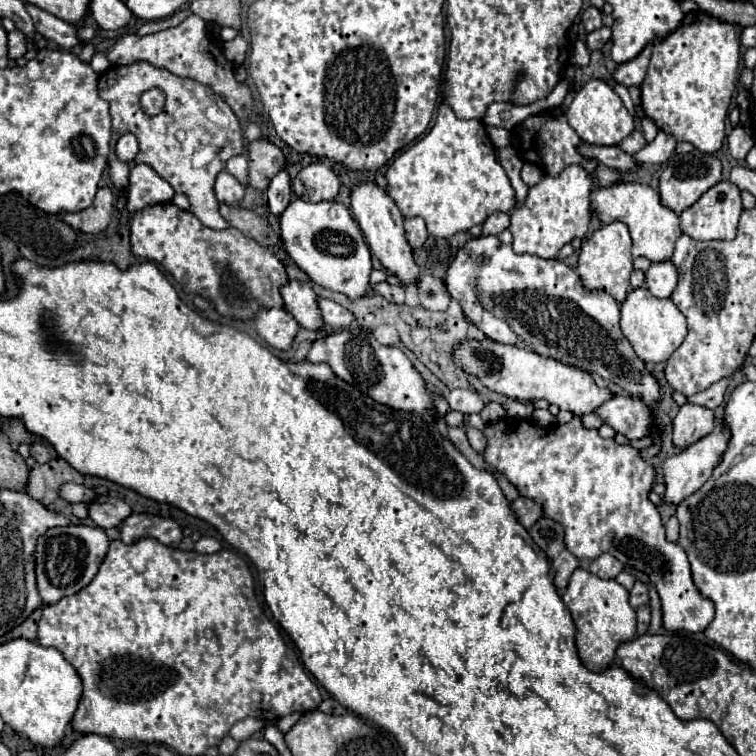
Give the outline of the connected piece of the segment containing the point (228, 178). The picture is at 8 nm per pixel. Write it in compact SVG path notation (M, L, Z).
M221 171L217 175L217 181L215 181L215 197L219 203L227 203L227 205L233 205L233 203L239 203L245 195L245 187L233 179L233 175L229 175L227 171Z

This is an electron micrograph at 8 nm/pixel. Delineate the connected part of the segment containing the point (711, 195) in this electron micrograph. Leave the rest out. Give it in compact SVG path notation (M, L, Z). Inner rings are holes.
M719 181L709 191L705 191L697 203L693 203L689 209L685 209L679 215L679 219L681 219L683 233L697 241L713 241L713 239L729 241L737 235L737 225L739 225L741 213L743 213L741 189L731 181Z

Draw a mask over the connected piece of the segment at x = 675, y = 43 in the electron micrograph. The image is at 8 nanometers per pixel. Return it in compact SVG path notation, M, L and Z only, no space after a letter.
M703 11L687 13L681 27L667 35L663 41L653 45L649 59L647 77L641 83L641 107L655 125L673 135L677 141L693 143L701 153L715 153L721 149L725 139L725 117L729 111L731 95L737 85L737 67L739 67L739 31L741 27L719 21Z

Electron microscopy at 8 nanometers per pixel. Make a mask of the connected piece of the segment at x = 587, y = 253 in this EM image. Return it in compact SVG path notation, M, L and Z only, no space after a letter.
M609 223L601 225L597 231L593 231L579 251L579 265L577 273L587 289L601 289L609 293L617 303L623 303L629 291L629 275L633 271L633 257L631 257L631 235L625 223Z

